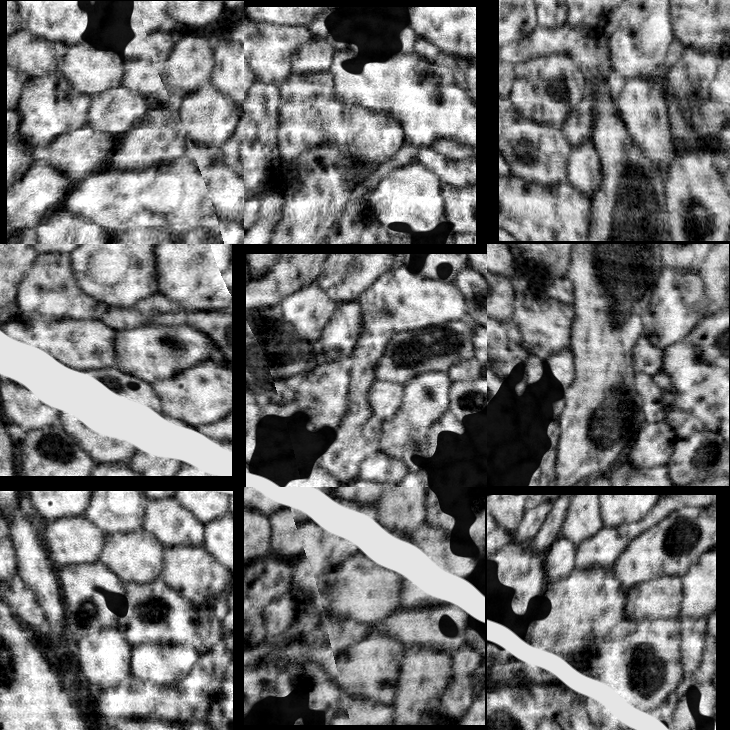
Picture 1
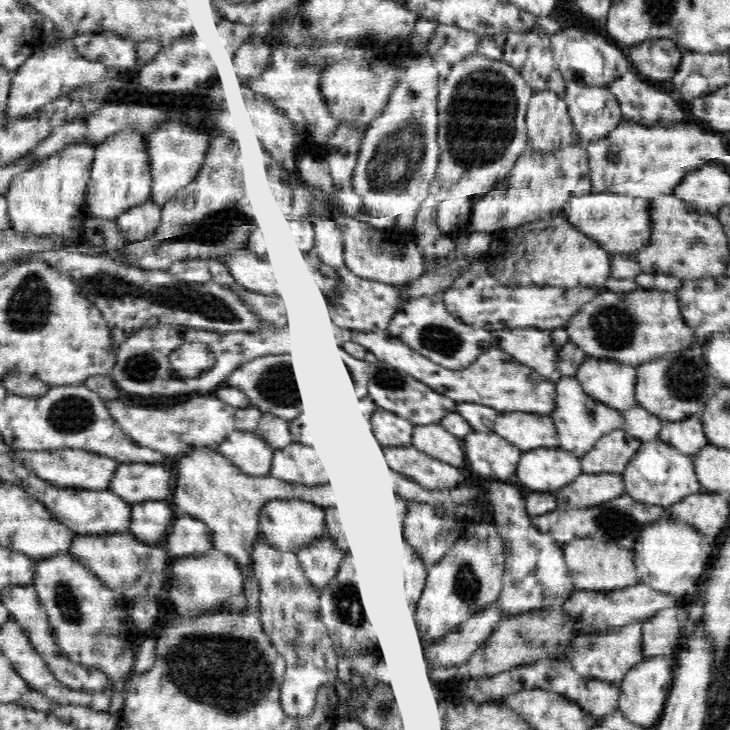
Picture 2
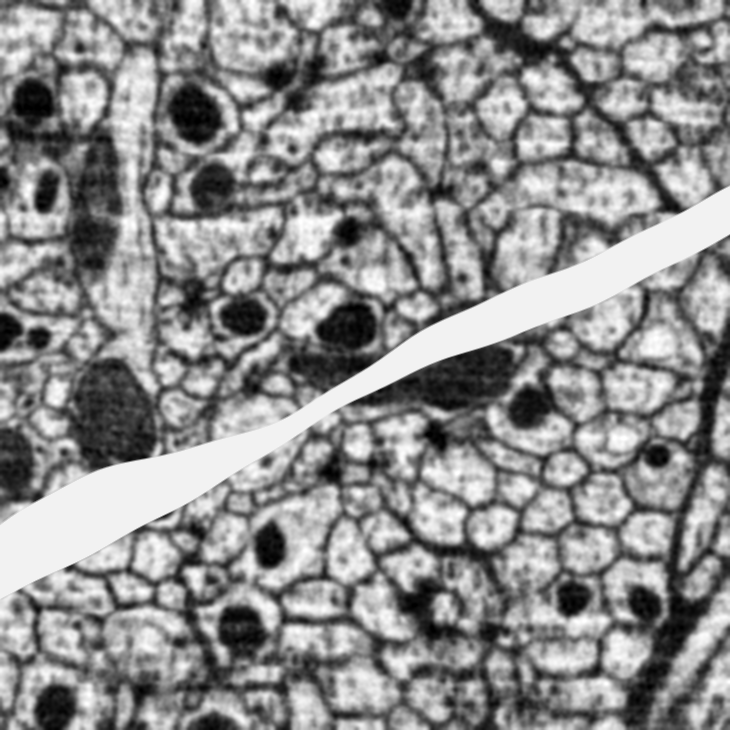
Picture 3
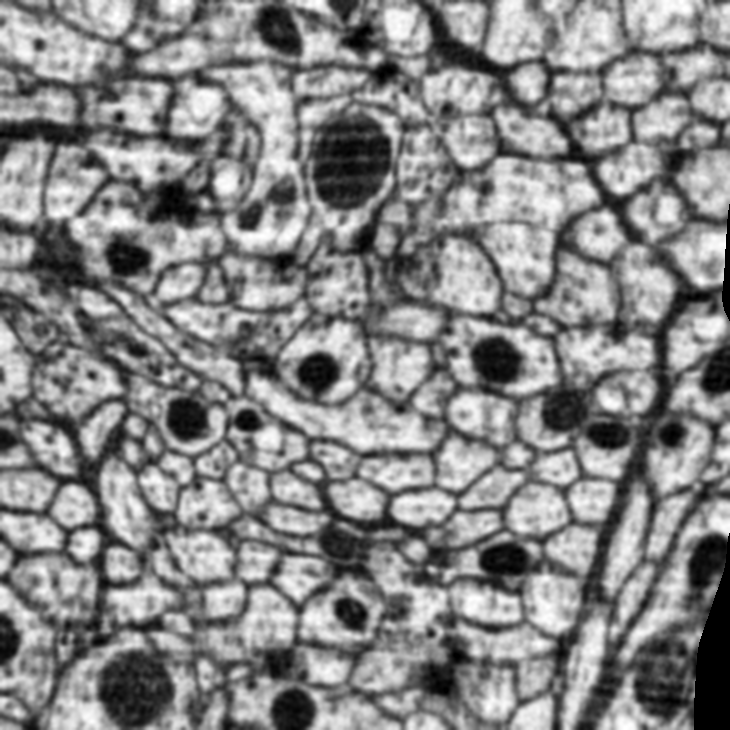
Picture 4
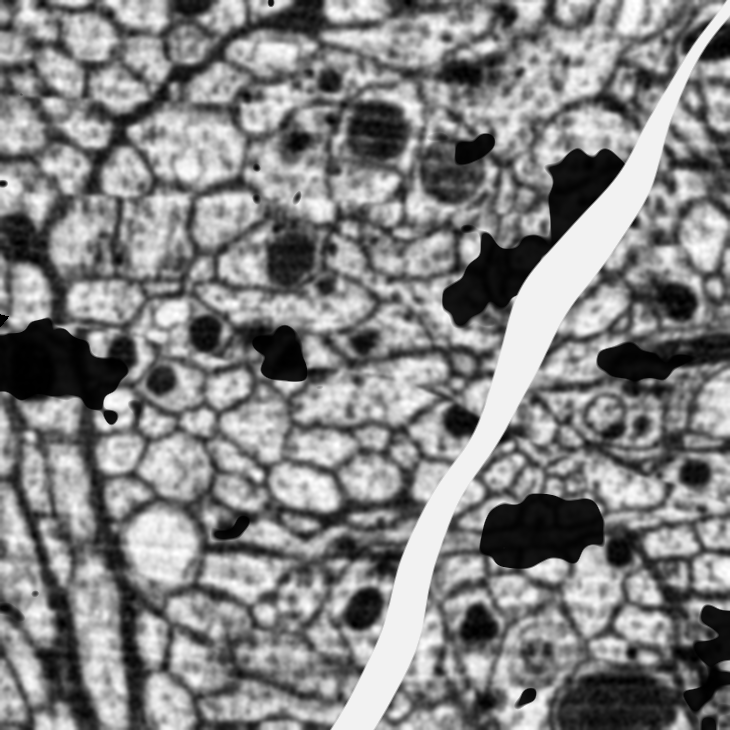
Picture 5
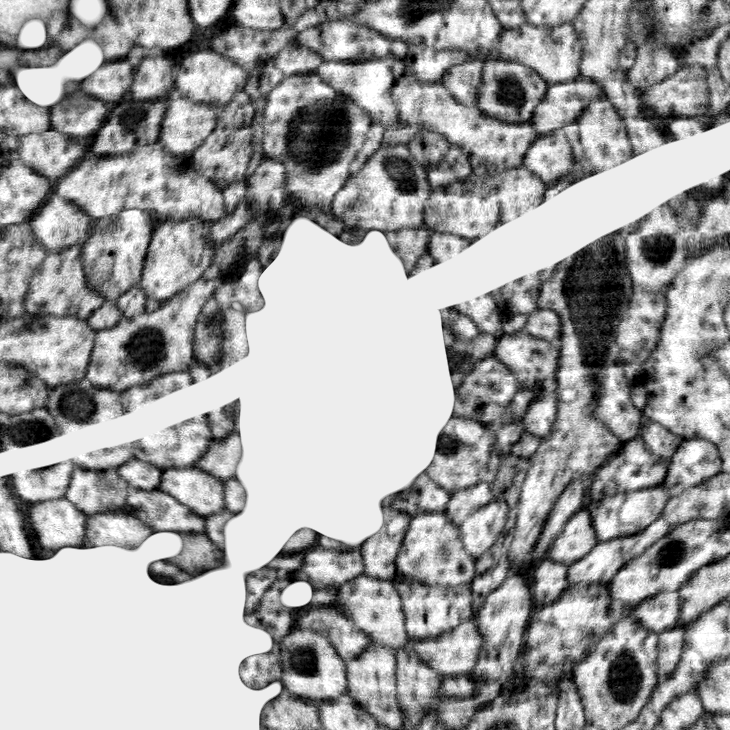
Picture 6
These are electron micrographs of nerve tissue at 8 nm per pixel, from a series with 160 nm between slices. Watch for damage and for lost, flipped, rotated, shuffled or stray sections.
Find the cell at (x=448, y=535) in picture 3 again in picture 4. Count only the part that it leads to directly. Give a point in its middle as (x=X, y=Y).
(x=356, y=500)

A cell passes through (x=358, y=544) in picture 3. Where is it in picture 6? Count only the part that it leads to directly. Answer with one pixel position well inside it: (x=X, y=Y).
(x=388, y=528)

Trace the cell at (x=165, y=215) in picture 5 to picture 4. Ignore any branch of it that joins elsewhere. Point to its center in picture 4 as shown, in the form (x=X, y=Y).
(x=584, y=293)

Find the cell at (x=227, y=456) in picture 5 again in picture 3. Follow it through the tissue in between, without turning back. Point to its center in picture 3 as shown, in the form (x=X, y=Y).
(x=551, y=510)

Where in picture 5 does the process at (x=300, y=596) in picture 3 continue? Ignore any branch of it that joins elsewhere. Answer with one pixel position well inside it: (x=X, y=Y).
(x=548, y=565)

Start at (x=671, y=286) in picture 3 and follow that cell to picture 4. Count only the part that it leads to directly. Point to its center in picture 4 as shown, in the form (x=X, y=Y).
(x=597, y=236)

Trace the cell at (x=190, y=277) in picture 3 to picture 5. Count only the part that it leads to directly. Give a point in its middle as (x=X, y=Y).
(x=664, y=276)

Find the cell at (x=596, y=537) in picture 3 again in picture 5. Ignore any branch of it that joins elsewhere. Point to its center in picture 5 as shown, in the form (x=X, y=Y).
(x=178, y=467)

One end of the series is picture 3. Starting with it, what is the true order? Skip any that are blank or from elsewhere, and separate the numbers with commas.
3, 1, 6, 4, 2, 5

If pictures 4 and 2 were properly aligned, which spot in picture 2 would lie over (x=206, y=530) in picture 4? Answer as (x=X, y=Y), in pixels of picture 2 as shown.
(x=307, y=506)

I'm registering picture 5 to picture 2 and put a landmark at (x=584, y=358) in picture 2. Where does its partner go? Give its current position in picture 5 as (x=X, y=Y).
(x=255, y=370)

